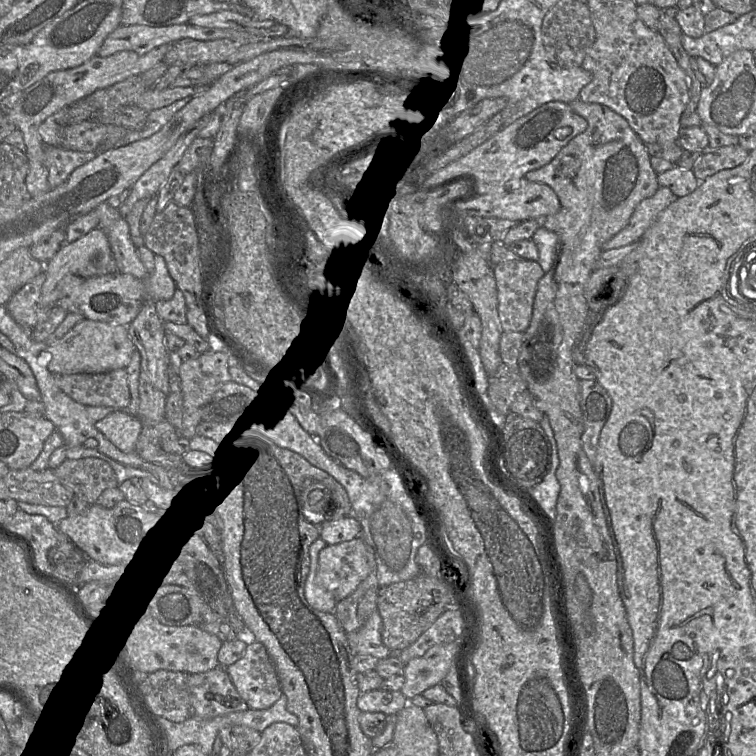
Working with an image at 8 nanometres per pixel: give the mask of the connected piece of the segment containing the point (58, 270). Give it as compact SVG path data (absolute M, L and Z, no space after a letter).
M96 227L81 238L66 243L43 268L46 280L41 289L41 299L44 306L54 307L61 298L63 278L67 274L74 274L83 278L105 275L117 270L116 261L105 232Z

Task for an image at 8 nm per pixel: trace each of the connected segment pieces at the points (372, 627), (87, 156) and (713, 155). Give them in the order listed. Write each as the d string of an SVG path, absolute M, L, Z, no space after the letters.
M375 610L358 630L346 633L352 652L355 655L368 654L377 659L387 658L391 651L383 644L381 631L382 619Z
M45 145L44 158L51 189L64 183L76 168L94 159L96 154L97 152L80 152L60 146Z
M739 144L708 149L693 167L694 174L699 181L724 169L731 169L744 163L749 152Z

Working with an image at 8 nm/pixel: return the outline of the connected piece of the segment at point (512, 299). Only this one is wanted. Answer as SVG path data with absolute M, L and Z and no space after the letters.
M524 259L494 265L493 272L497 285L498 316L502 332L524 333L532 318L538 282L545 272L537 261Z

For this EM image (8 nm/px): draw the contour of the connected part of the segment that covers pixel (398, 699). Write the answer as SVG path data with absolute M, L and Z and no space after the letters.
M371 690L361 693L357 706L361 712L382 712L385 715L397 714L408 701L401 691Z

